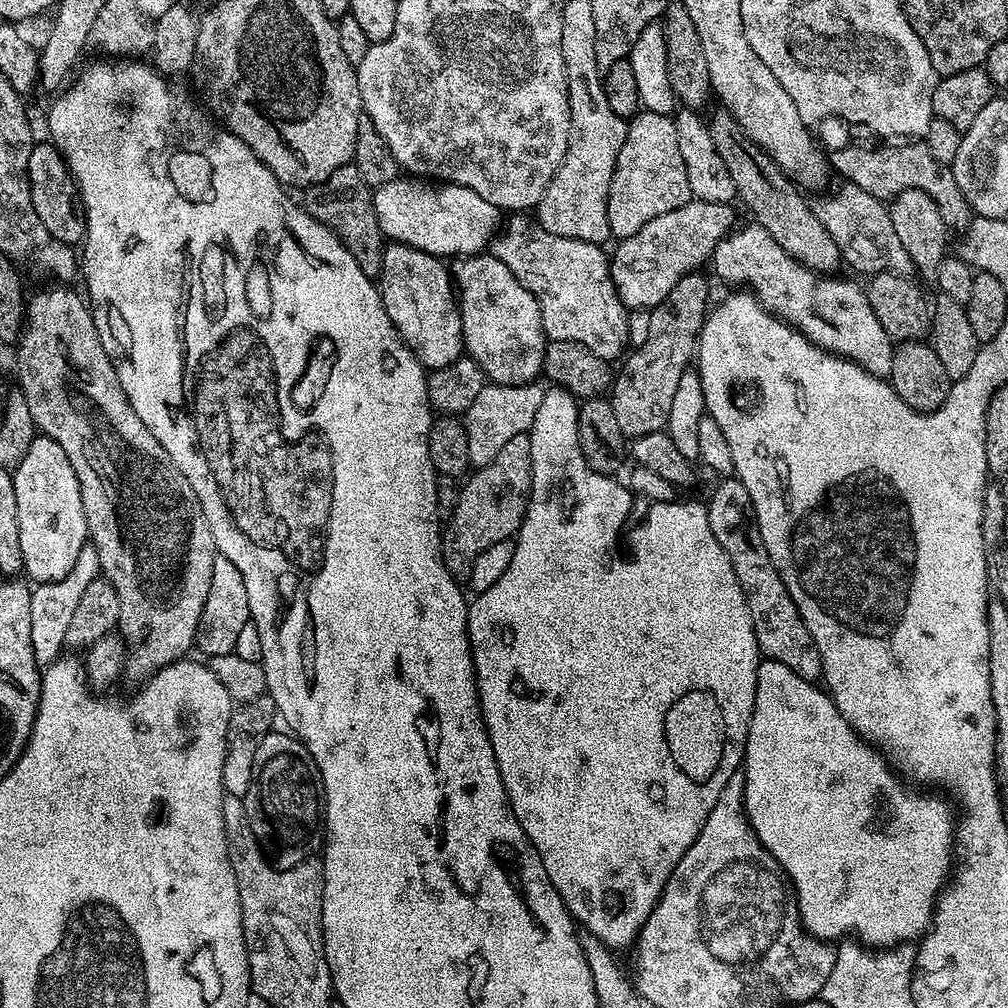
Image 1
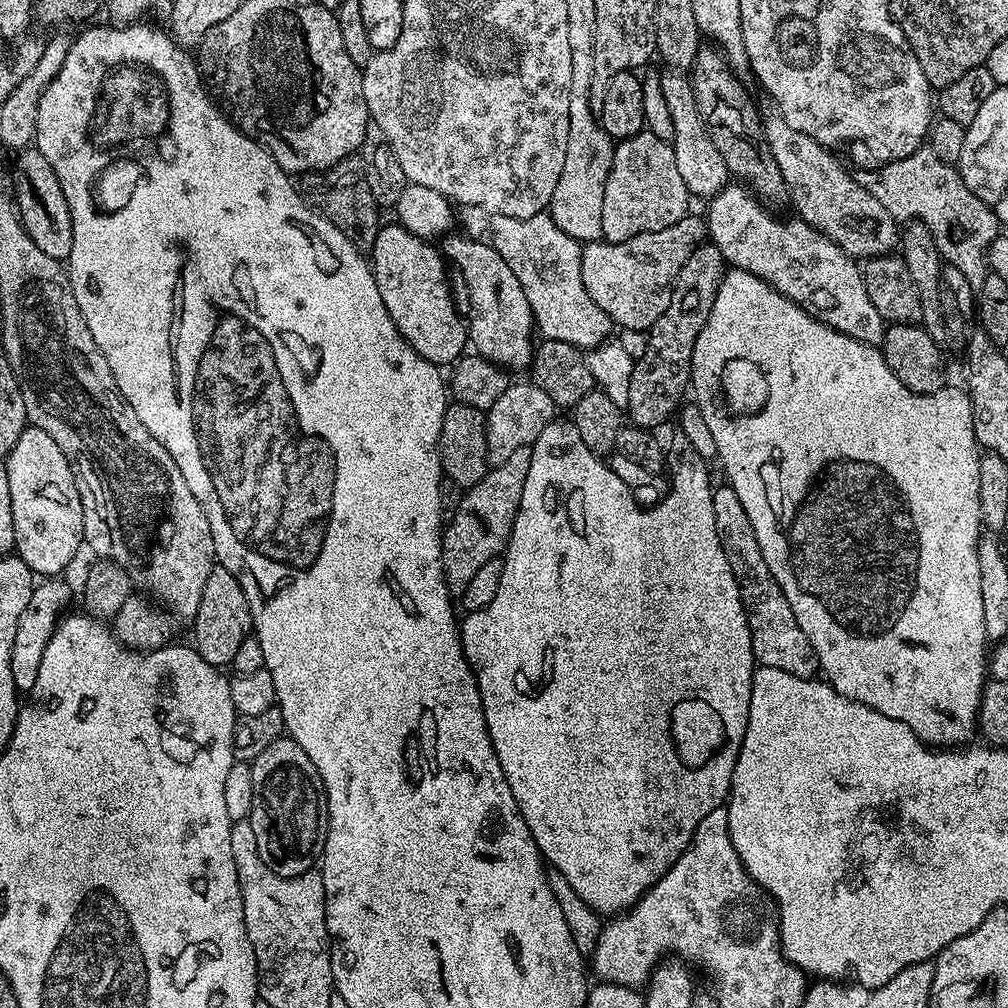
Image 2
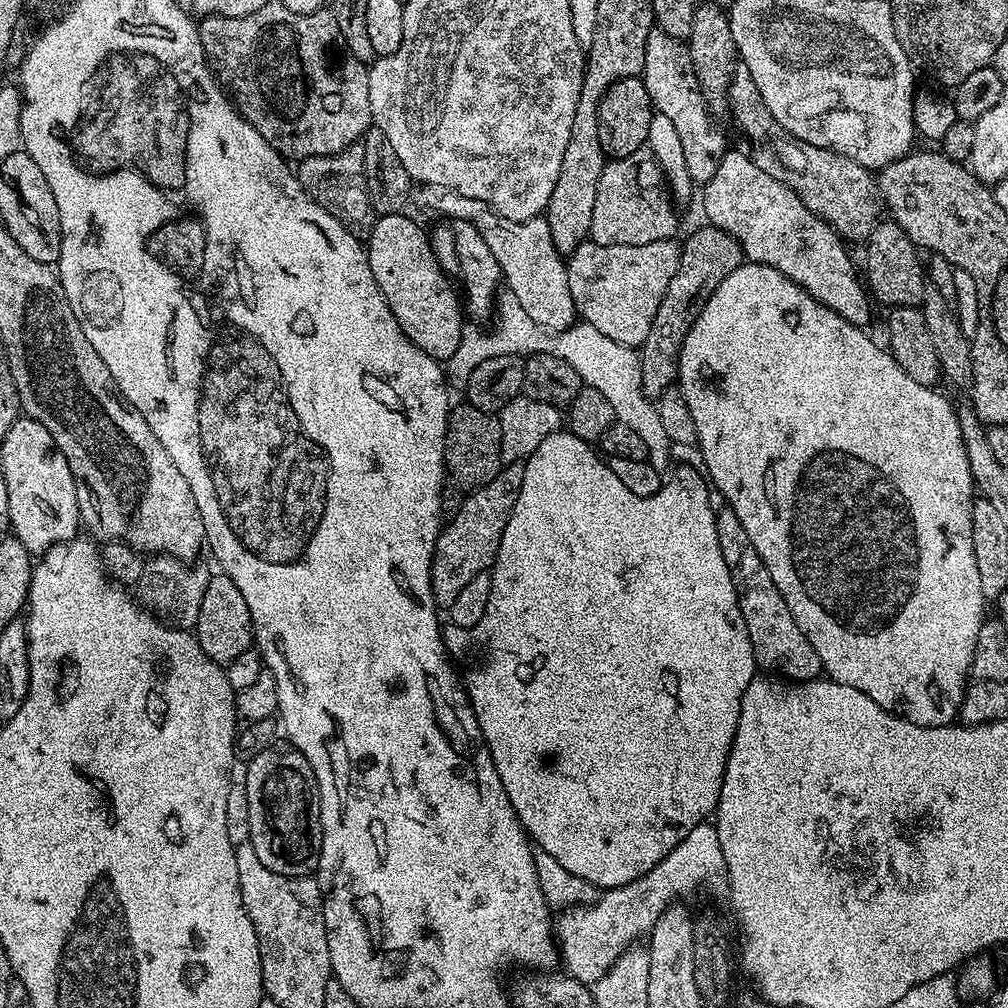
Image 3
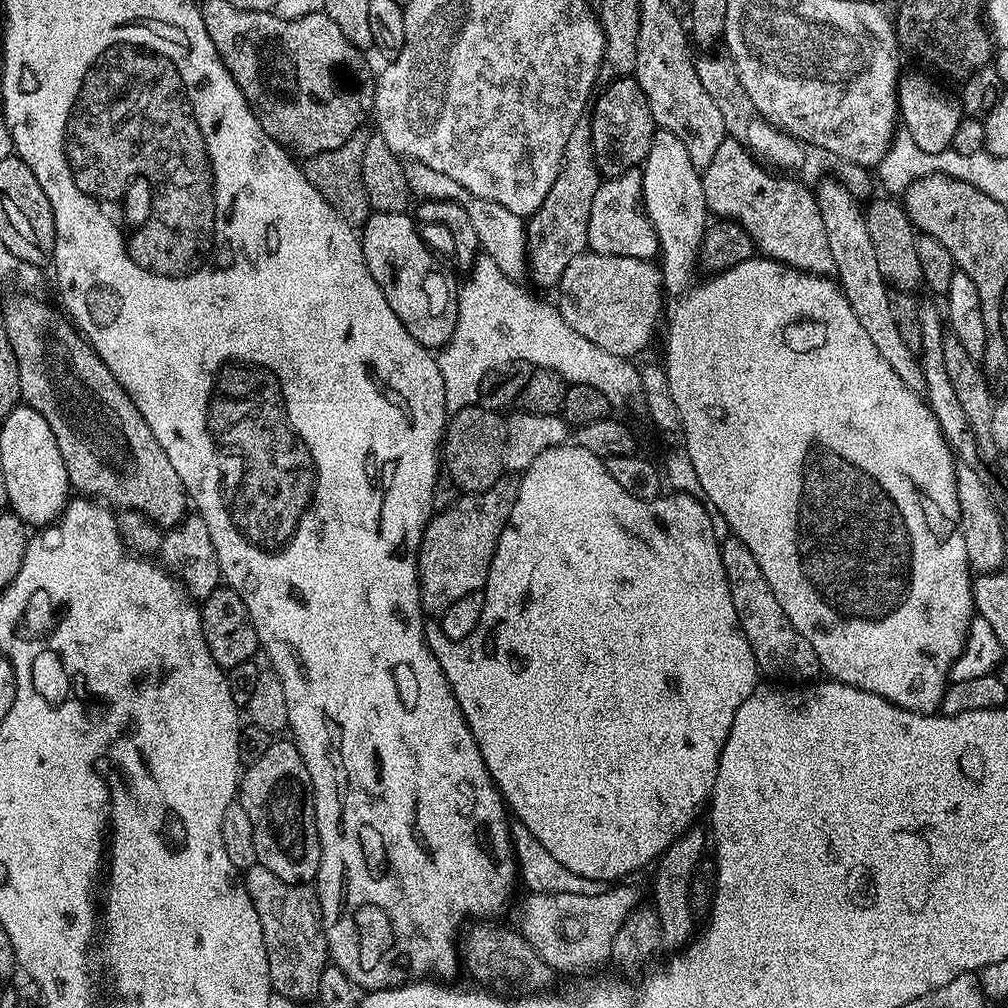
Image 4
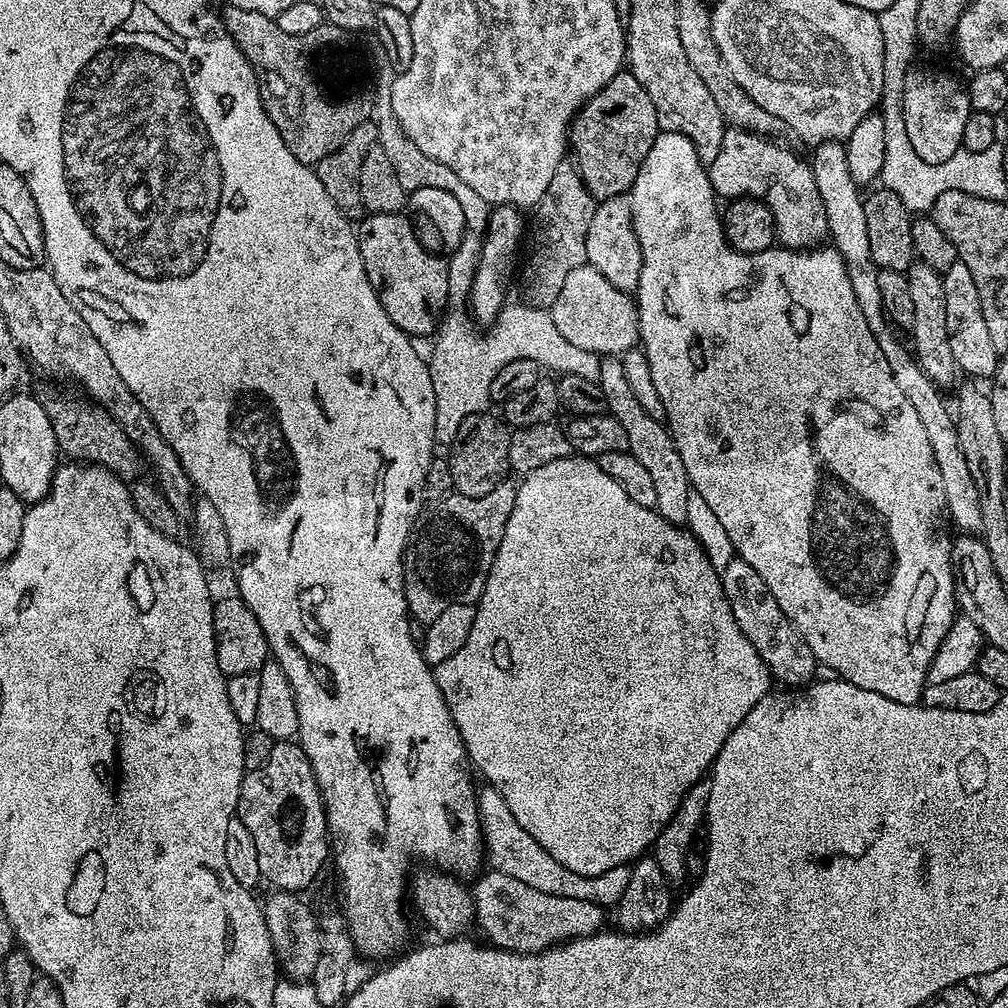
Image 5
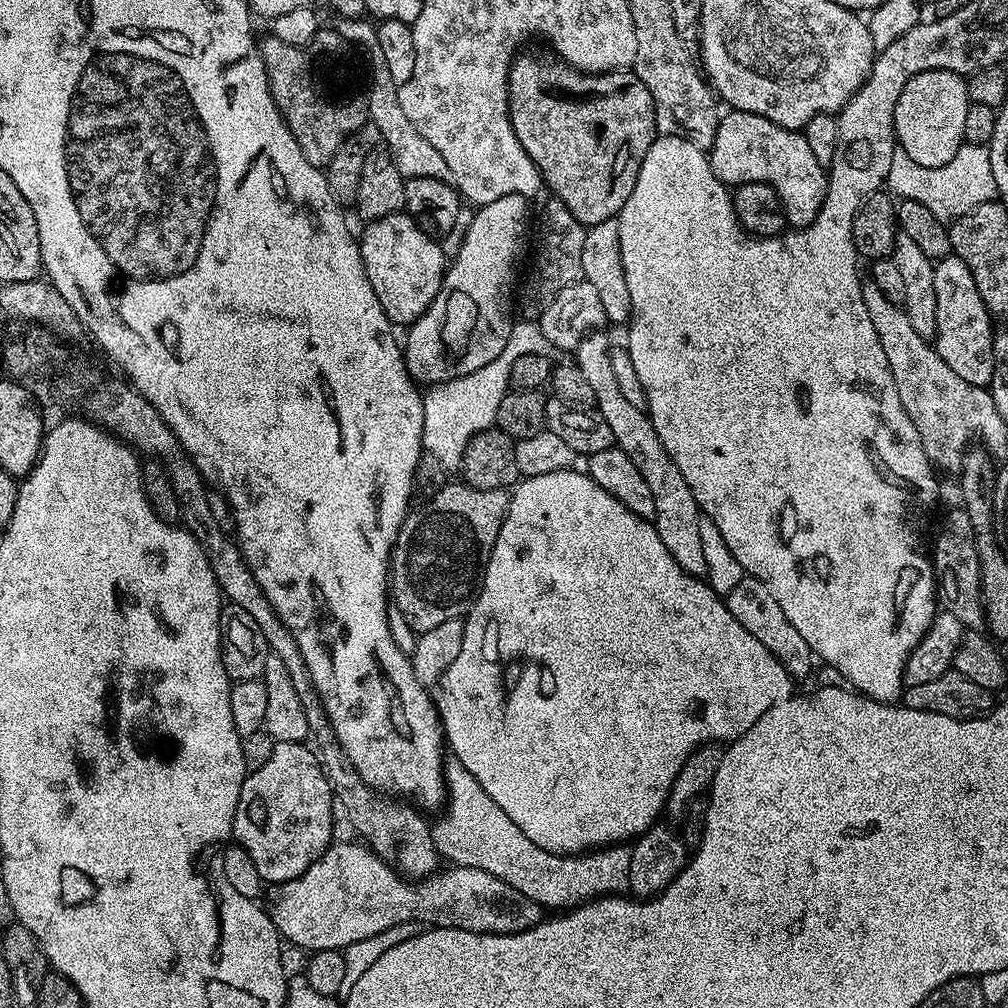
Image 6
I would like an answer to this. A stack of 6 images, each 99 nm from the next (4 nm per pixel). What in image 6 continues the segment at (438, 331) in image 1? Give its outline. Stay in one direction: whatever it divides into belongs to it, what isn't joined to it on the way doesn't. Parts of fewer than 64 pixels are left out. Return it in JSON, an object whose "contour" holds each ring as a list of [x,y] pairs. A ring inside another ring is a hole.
{"contour":[[[401,210],[367,221],[363,225],[364,233],[358,236],[366,278],[370,278],[370,286],[374,286],[378,302],[382,302],[382,310],[386,310],[388,319],[396,326],[410,326],[426,314],[446,271],[445,245],[439,239],[431,240],[416,224],[419,223],[407,211]]]}

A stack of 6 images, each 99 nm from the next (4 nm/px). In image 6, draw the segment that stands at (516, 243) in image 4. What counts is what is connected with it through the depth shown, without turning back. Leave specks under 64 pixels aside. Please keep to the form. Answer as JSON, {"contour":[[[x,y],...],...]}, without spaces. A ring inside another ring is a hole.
{"contour":[[[344,18],[339,21],[338,30],[342,38],[346,38],[357,49],[368,51],[367,63],[370,65],[370,83],[368,85],[368,119],[378,126],[381,141],[386,145],[386,151],[392,157],[392,161],[398,166],[398,170],[404,175],[405,180],[414,178],[438,178],[439,180],[451,181],[450,166],[446,166],[446,158],[418,134],[418,126],[406,118],[402,111],[402,102],[398,102],[400,89],[390,78],[390,70],[386,67],[386,58],[378,46],[378,34],[376,24],[368,18]]]}

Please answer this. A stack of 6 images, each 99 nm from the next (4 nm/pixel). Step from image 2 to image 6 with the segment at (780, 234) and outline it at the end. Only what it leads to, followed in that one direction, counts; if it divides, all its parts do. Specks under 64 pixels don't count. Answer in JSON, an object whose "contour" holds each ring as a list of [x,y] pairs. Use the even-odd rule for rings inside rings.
{"contour":[[[728,110],[720,117],[720,125],[714,134],[712,147],[707,149],[708,160],[714,174],[729,186],[739,186],[750,182],[768,184],[778,194],[784,207],[784,219],[793,229],[805,228],[822,210],[822,202],[828,193],[828,178],[825,165],[814,158],[810,151],[810,142],[806,142],[803,131],[783,128],[758,114]]]}

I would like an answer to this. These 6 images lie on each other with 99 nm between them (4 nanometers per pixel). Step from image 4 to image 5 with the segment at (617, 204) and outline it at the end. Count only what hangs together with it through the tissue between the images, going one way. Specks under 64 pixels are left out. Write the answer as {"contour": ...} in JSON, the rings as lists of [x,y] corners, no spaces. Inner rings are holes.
{"contour":[[[627,195],[601,200],[594,210],[590,230],[586,230],[586,262],[614,286],[629,294],[635,293],[642,270],[642,250],[634,234],[632,201]]]}

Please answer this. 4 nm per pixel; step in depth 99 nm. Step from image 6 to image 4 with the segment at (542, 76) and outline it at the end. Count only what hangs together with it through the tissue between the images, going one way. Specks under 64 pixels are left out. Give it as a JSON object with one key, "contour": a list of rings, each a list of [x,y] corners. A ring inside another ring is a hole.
{"contour":[[[634,78],[611,81],[605,88],[608,89],[601,96],[599,93],[595,97],[590,115],[594,158],[601,177],[607,178],[640,168],[648,157],[650,142],[658,129],[650,114],[650,102],[646,102],[646,94],[642,94],[642,86],[638,86]]]}

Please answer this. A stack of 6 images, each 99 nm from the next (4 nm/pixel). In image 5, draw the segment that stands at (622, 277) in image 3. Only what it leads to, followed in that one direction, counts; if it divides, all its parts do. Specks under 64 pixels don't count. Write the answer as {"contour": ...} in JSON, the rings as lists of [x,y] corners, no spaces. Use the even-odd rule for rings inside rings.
{"contour":[[[587,262],[566,277],[550,311],[554,326],[558,326],[566,342],[590,350],[601,358],[620,356],[640,344],[640,319],[635,299],[618,286],[606,282],[606,278]]]}

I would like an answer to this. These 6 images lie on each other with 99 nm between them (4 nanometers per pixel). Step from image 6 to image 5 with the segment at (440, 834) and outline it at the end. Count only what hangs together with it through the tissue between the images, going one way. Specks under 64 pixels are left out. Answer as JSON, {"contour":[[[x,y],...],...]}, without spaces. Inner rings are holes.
{"contour":[[[491,786],[481,787],[476,805],[480,807],[480,829],[491,871],[518,878],[518,882],[526,882],[526,886],[534,886],[534,890],[542,890],[542,894],[554,894],[558,898],[582,898],[582,902],[594,902],[601,906],[615,906],[620,903],[622,894],[626,894],[626,885],[632,873],[629,865],[614,866],[614,870],[606,870],[606,874],[597,876],[574,874],[574,870],[566,870],[562,862],[554,862],[554,858],[550,858],[550,854],[546,854],[546,850],[542,850],[542,846],[538,846],[538,842],[534,842],[534,838],[530,838],[522,826],[518,826],[518,818],[510,814],[510,806],[506,806],[506,798],[502,798],[498,790]]]}

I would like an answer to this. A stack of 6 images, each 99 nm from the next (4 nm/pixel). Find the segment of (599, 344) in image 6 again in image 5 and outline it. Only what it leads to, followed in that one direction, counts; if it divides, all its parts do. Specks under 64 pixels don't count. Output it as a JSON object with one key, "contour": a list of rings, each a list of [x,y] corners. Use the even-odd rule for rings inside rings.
{"contour":[[[605,356],[601,359],[598,383],[608,399],[607,411],[622,425],[622,430],[626,430],[628,451],[634,458],[638,458],[638,462],[642,462],[642,467],[650,474],[654,490],[658,494],[656,511],[674,525],[687,525],[686,500],[692,491],[692,485],[688,482],[686,466],[682,466],[682,458],[678,454],[676,443],[672,441],[671,432],[661,421],[652,418],[634,398],[620,356]]]}

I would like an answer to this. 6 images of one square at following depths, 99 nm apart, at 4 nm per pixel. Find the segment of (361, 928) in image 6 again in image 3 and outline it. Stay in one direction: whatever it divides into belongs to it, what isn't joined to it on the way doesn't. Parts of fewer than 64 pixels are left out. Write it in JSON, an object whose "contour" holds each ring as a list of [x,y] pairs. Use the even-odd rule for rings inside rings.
{"contour":[[[705,822],[694,826],[694,830],[690,830],[690,834],[686,834],[686,838],[682,838],[682,842],[678,842],[678,846],[674,846],[674,850],[670,850],[670,854],[666,854],[666,858],[662,858],[662,862],[658,862],[654,870],[650,870],[642,878],[626,886],[607,889],[595,904],[563,909],[558,916],[558,952],[562,957],[562,964],[568,967],[564,967],[567,975],[584,985],[595,986],[598,978],[602,978],[602,974],[606,974],[606,970],[610,970],[610,966],[618,962],[627,948],[651,933],[654,922],[658,922],[660,915],[673,902],[683,901],[680,900],[683,896],[694,895],[699,888],[714,883],[719,876],[721,879],[725,872],[718,834],[711,823]]]}

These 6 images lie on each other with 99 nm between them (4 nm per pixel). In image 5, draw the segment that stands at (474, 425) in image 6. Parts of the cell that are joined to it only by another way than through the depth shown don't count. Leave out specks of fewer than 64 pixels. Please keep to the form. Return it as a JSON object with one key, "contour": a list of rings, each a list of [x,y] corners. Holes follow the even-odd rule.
{"contour":[[[525,302],[517,303],[505,303],[495,317],[496,325],[485,336],[474,325],[468,324],[467,318],[460,312],[454,313],[452,317],[449,315],[446,322],[441,323],[435,337],[436,345],[430,355],[430,367],[436,399],[434,434],[444,446],[451,444],[467,415],[485,411],[489,407],[490,386],[494,378],[498,378],[498,370],[502,370],[502,366],[510,366],[510,362],[534,360],[541,369],[548,371],[549,368],[561,377],[578,375],[590,380],[599,377],[601,357],[566,342],[558,326],[554,326],[551,311],[532,308]]]}

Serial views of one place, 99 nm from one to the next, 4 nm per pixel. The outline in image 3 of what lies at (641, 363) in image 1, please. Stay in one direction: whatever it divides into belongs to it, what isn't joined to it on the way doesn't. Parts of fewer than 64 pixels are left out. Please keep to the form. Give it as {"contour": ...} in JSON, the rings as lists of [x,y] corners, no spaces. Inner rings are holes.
{"contour":[[[705,223],[704,228],[696,228],[685,240],[682,240],[680,261],[674,278],[666,286],[666,298],[662,298],[662,306],[658,306],[658,314],[654,314],[654,322],[650,326],[650,334],[646,334],[638,351],[642,362],[642,386],[651,398],[659,398],[667,388],[673,387],[678,380],[680,365],[680,347],[690,330],[690,326],[702,314],[708,299],[714,290],[734,270],[745,263],[742,246],[726,230]]]}

